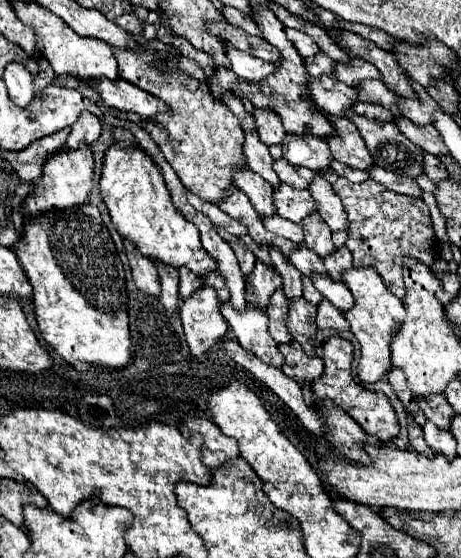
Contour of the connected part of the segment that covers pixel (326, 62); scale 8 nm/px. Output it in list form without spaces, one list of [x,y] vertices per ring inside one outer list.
[[[321,52],[321,54],[317,54],[315,58],[305,58],[305,66],[307,66],[309,76],[315,80],[315,78],[319,78],[319,76],[323,76],[323,74],[333,74],[335,62],[329,60],[329,58]]]

